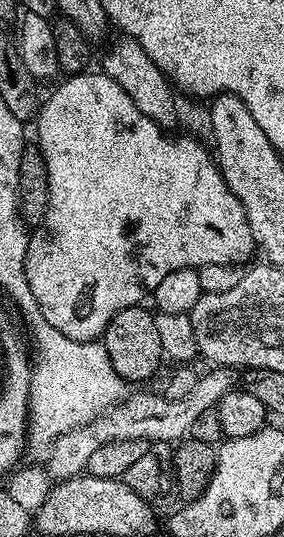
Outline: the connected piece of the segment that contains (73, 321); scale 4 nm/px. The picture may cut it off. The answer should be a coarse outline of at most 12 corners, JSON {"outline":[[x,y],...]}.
{"outline":[[102,71],[33,127],[49,206],[25,274],[99,340],[143,284],[246,265],[206,143]]}

